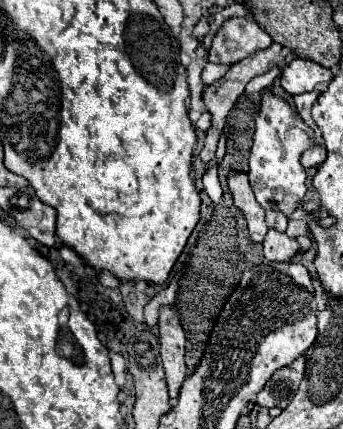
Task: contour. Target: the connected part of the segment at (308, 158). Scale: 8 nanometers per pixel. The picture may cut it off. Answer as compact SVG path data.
M316 145L316 147L308 149L308 151L302 155L302 165L304 165L304 169L312 169L312 167L322 165L324 159L326 159L326 149L320 147L320 145Z

